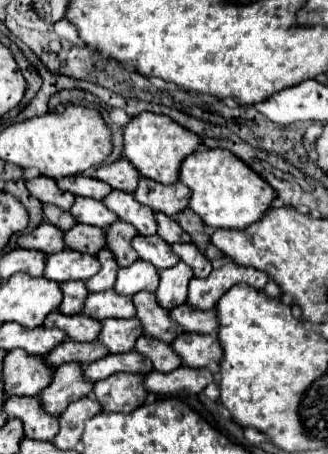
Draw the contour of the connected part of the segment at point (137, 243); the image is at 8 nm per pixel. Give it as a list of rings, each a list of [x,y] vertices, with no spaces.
[[[137,235],[131,241],[131,247],[137,251],[139,259],[149,261],[159,271],[167,269],[167,267],[173,267],[179,261],[179,257],[175,257],[175,253],[171,251],[171,247],[159,235],[151,235],[151,237]]]

